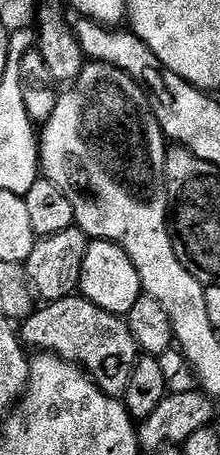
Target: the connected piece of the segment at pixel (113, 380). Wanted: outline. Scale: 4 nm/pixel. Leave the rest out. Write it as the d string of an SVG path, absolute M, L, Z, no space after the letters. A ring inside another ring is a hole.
M78 293L68 295L55 303L46 303L43 308L43 311L42 308L35 310L34 314L29 315L21 324L20 338L23 344L30 349L35 347L33 349L35 352L58 355L61 359L78 364L105 395L111 397L125 396L128 380L132 378L132 369L140 354L138 342L132 337L132 329L126 324L125 318L92 305L92 301L82 298L81 294Z

